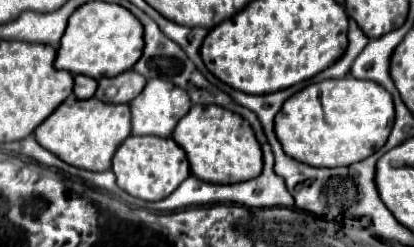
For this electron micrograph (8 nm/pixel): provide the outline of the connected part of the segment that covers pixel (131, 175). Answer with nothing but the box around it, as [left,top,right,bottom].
[111,136,191,200]

